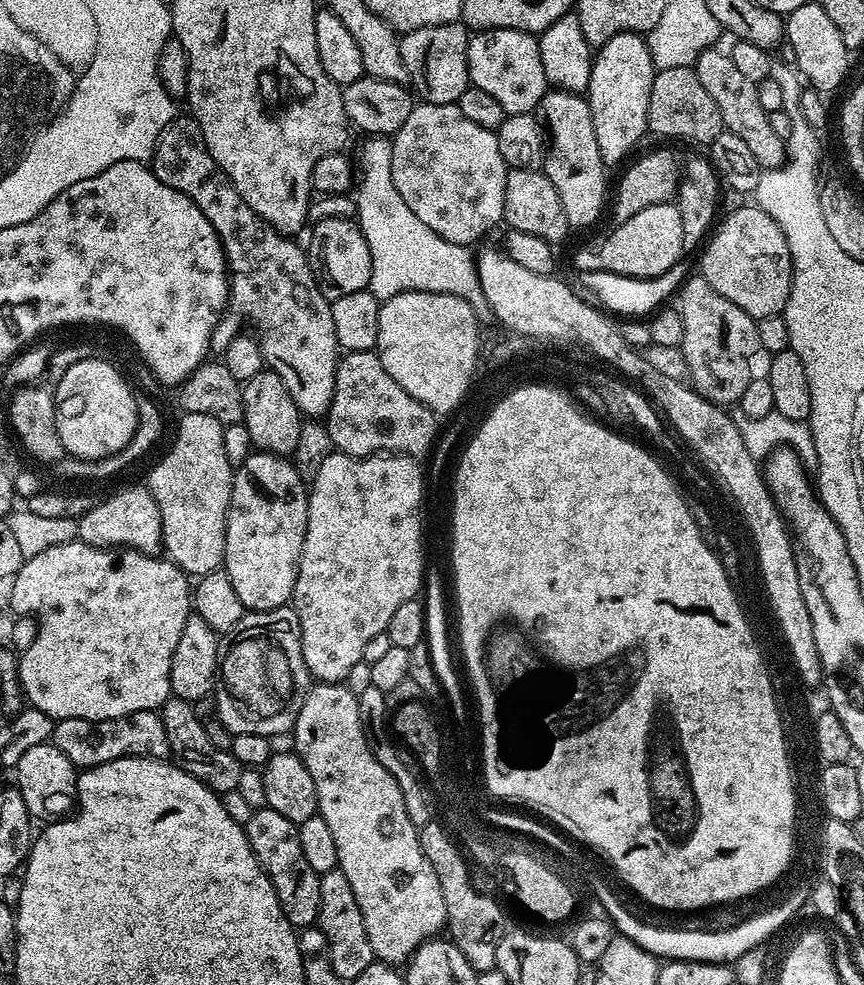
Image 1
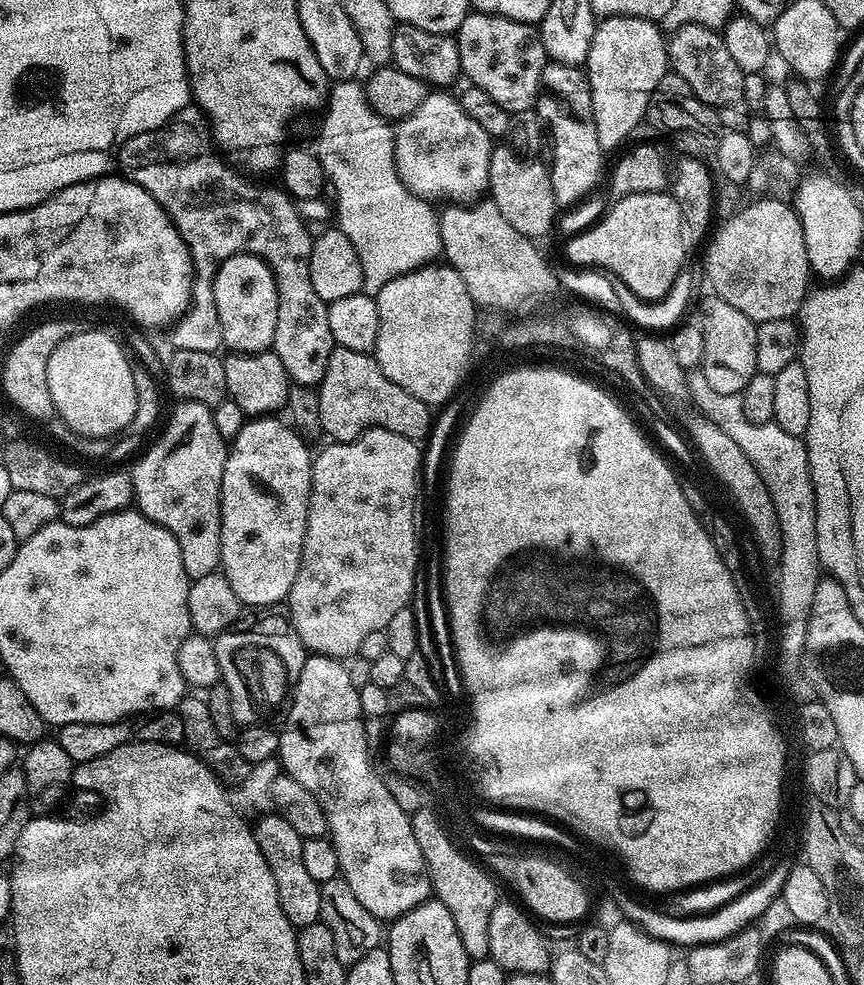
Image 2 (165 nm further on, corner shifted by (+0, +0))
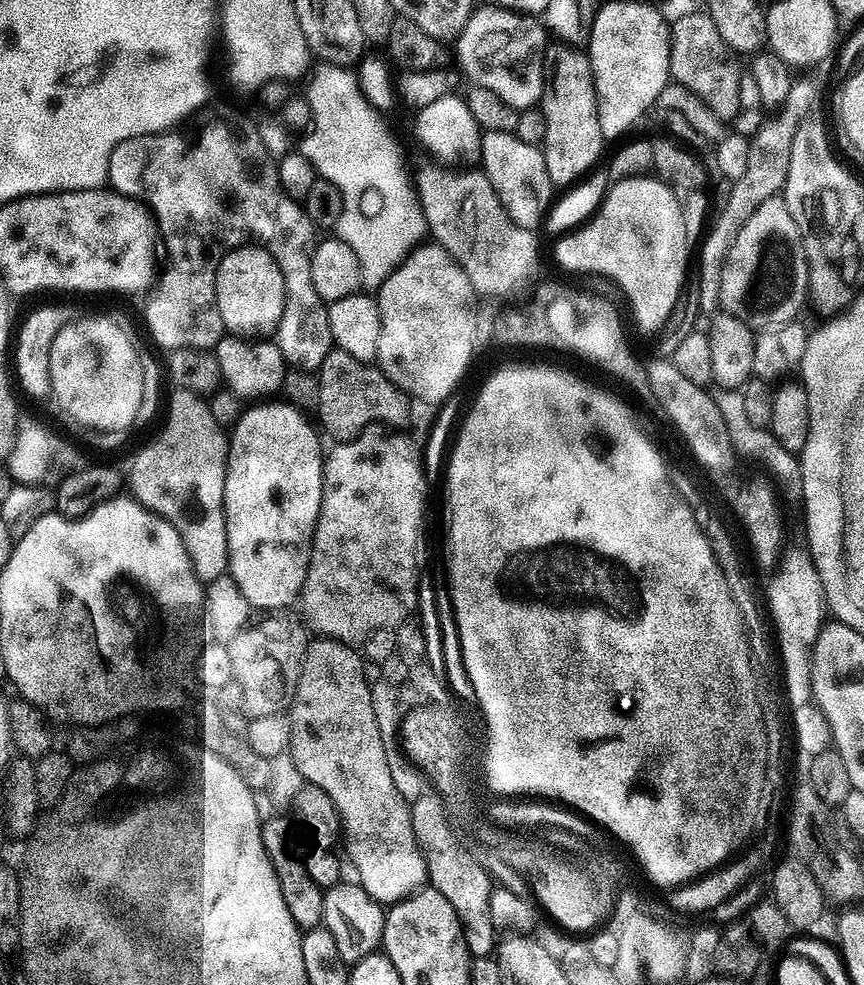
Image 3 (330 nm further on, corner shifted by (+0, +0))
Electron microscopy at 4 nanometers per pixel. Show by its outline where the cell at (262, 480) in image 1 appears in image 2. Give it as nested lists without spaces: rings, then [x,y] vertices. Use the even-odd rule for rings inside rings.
[[[252,418],[238,430],[222,474],[220,568],[244,606],[281,603],[302,558],[314,456],[295,428],[276,419]]]

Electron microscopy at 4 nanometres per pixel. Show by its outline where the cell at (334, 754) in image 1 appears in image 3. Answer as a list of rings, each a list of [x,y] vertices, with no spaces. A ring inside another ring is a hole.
[[[316,638],[309,643],[290,705],[290,754],[304,781],[330,794],[330,802],[334,802],[340,815],[346,844],[348,840],[348,856],[356,867],[355,879],[378,903],[391,906],[425,887],[428,871],[414,838],[409,801],[398,794],[390,778],[390,766],[386,766],[386,750],[382,750],[382,734],[378,734],[378,722],[374,722],[374,706],[370,706],[370,687],[363,674],[363,664],[361,653],[353,645],[327,638]]]

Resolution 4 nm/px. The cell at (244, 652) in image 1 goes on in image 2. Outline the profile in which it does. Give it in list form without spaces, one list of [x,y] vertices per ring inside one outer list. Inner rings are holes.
[[[283,615],[281,616],[264,616],[253,628],[244,628],[241,632],[229,630],[215,637],[220,679],[226,686],[226,690],[230,690],[230,710],[234,710],[234,718],[241,726],[271,725],[272,719],[276,715],[279,717],[287,709],[292,689],[295,688],[298,678],[302,674],[302,666],[306,659],[304,643],[298,638],[291,623]]]

